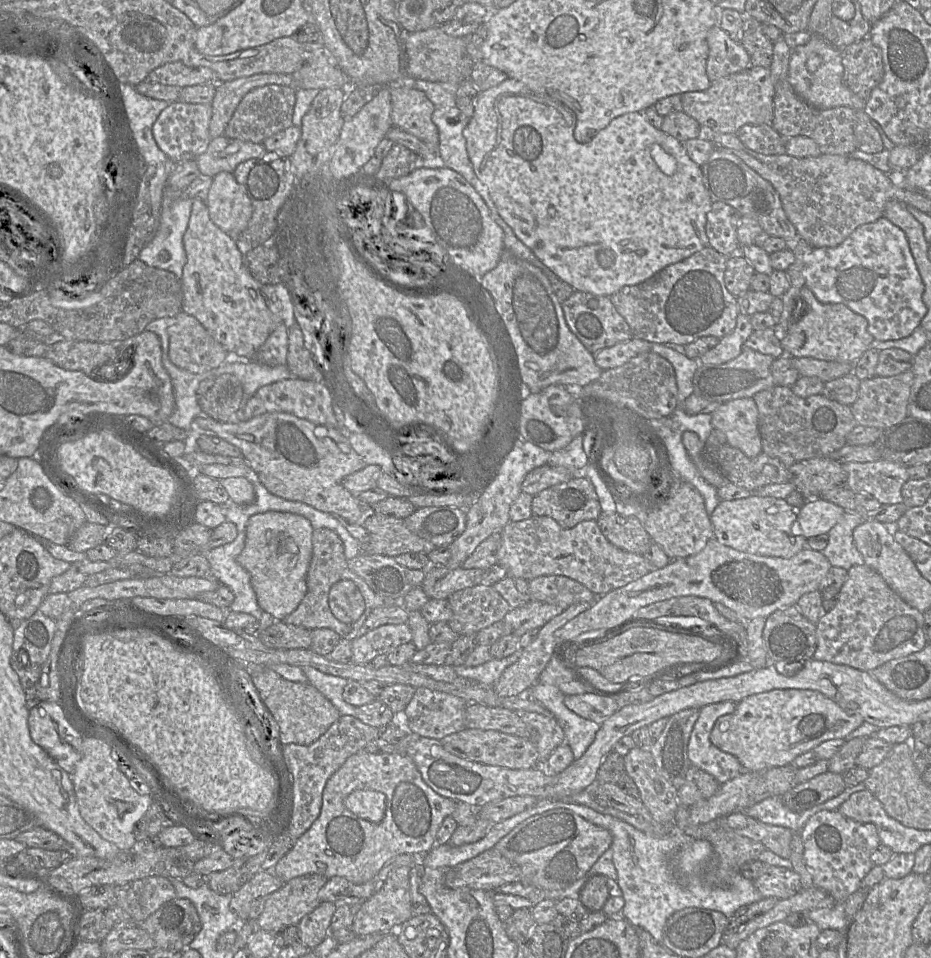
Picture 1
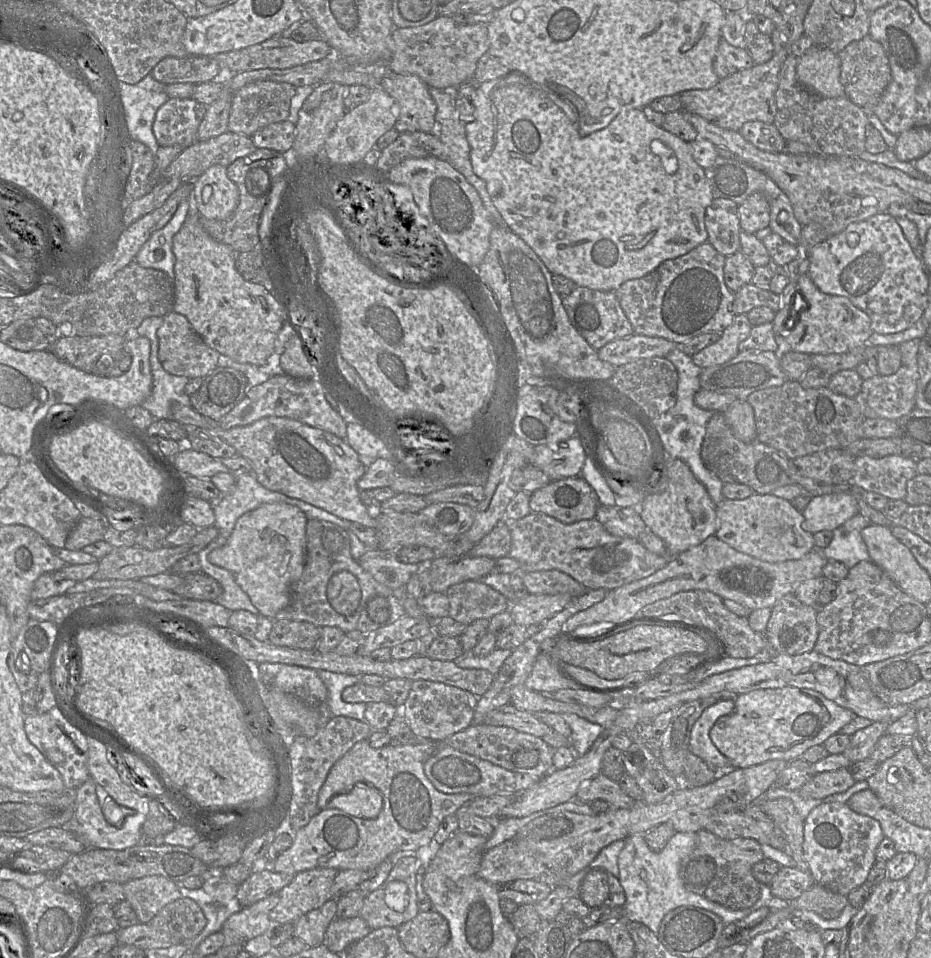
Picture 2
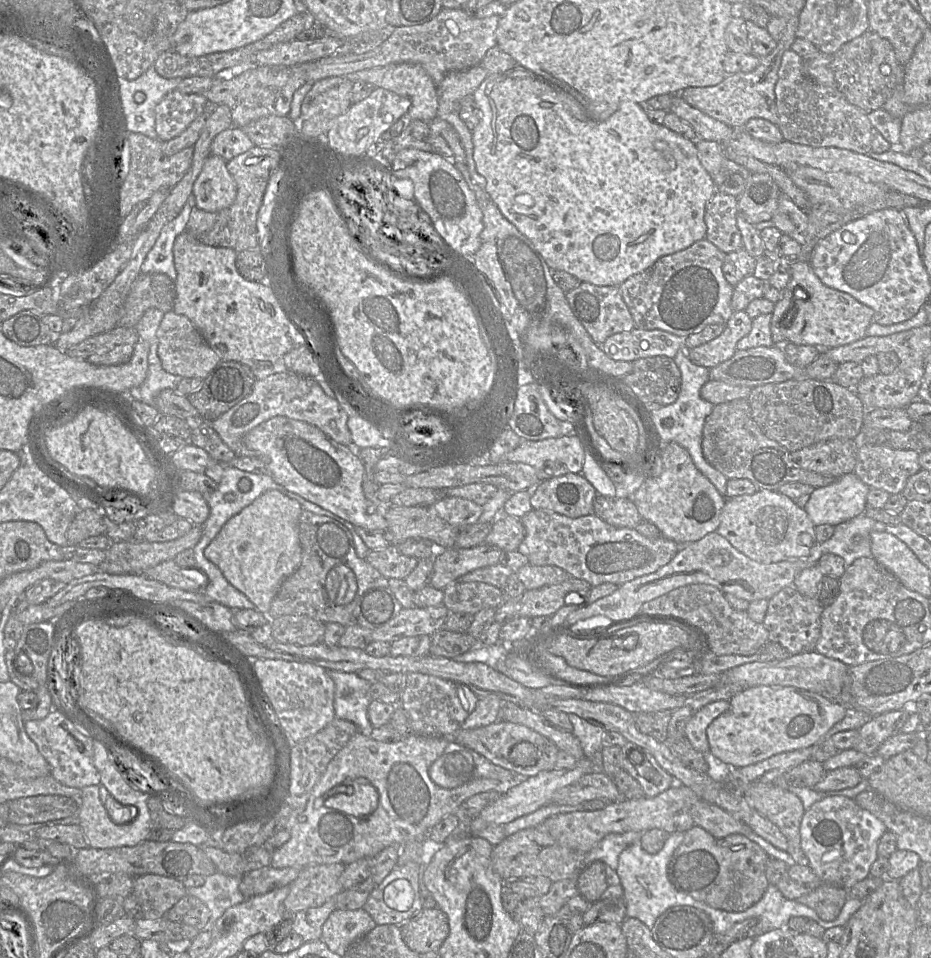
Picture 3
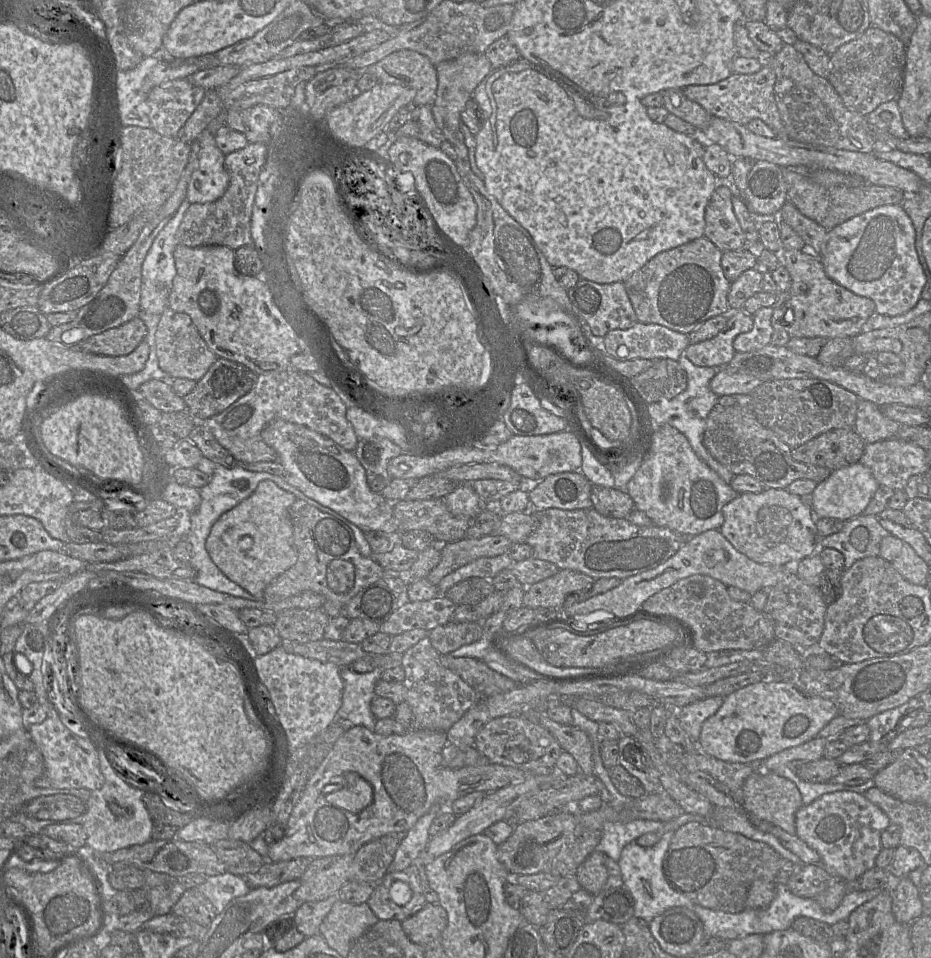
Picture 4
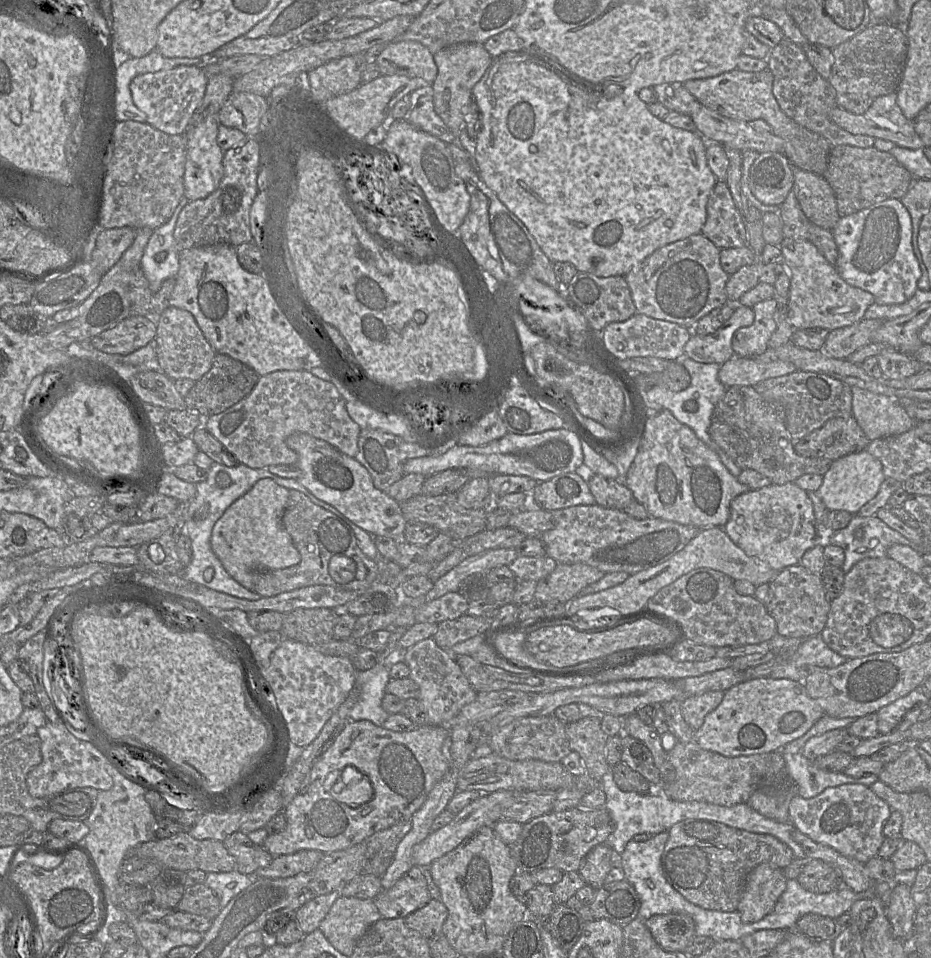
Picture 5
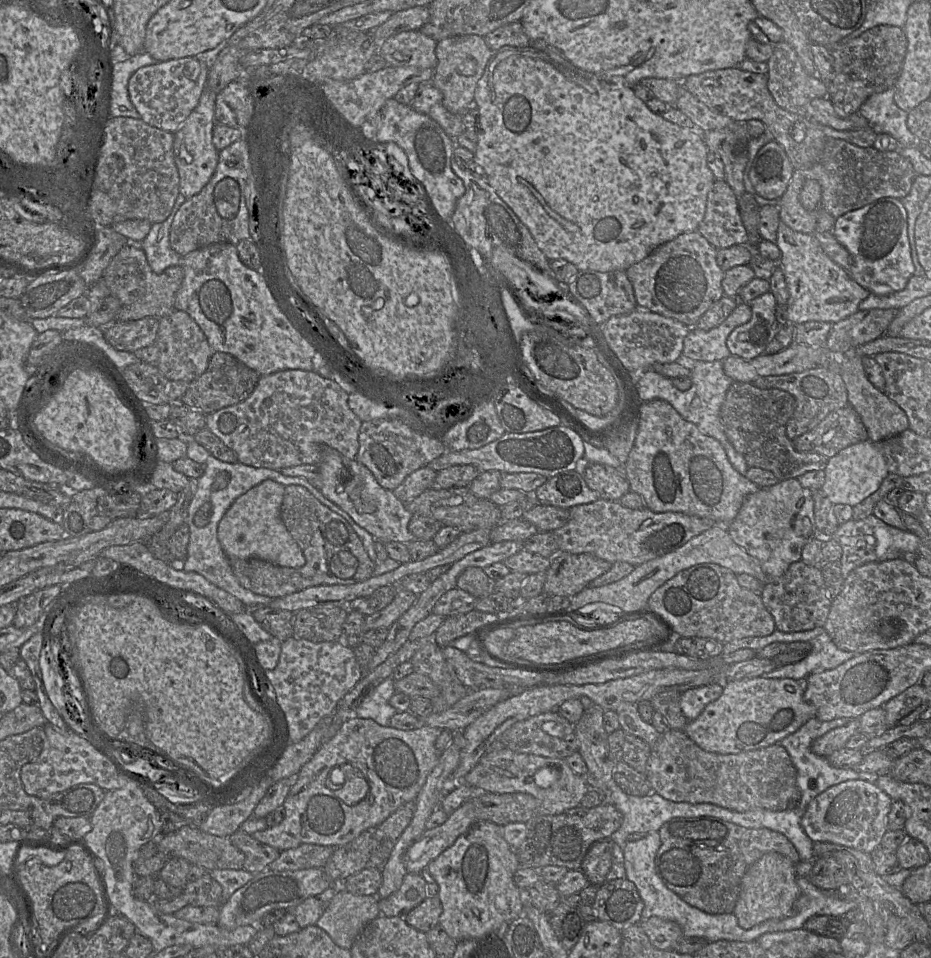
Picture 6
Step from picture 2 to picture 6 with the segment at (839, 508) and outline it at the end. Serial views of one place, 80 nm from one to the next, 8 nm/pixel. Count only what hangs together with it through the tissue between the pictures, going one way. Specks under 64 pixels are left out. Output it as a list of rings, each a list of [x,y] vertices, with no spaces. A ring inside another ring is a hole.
[[[870,440],[850,445],[829,458],[825,468],[825,482],[821,488],[828,499],[835,504],[852,507],[874,493],[889,474],[886,460]]]

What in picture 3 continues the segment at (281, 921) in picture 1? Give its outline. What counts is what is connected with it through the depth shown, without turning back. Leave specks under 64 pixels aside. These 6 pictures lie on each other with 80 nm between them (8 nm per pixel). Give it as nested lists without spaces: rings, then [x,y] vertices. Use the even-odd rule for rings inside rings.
[[[342,863],[310,865],[302,868],[290,886],[284,900],[286,917],[291,918],[299,911],[322,906],[342,891],[339,878],[346,865]]]

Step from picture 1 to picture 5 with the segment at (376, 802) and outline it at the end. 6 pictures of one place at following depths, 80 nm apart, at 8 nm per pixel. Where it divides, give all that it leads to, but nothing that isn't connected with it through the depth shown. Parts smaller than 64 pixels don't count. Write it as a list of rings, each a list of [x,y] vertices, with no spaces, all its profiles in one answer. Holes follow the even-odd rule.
[[[355,768],[353,769],[355,773],[348,771],[345,773],[346,777],[344,777],[345,783],[354,779],[352,783],[345,785],[344,781],[337,781],[330,789],[330,793],[336,800],[351,808],[356,808],[370,801],[373,798],[374,791],[369,779]]]

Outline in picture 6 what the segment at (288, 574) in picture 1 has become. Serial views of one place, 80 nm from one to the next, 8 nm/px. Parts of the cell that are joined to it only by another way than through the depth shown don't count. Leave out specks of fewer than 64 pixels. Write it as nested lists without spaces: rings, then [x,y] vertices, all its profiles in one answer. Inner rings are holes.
[[[271,479],[264,480],[240,495],[218,523],[217,535],[229,558],[259,558],[282,567],[302,567],[306,559],[281,519],[285,486]]]

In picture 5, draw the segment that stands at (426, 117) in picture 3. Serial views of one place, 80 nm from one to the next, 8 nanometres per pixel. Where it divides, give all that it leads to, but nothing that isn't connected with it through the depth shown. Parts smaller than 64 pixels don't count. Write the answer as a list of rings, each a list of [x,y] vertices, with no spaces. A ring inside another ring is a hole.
[[[392,41],[386,44],[376,57],[381,75],[403,75],[422,78],[432,85],[437,76],[433,54],[423,44],[408,41]]]

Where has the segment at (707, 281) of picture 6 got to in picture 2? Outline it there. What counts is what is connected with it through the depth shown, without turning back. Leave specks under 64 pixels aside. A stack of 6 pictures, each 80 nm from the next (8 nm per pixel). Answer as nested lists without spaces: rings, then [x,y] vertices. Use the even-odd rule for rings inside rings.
[[[709,242],[662,262],[641,278],[627,280],[614,292],[635,334],[683,344],[707,332],[722,333],[733,322],[734,293],[724,281],[726,256]]]

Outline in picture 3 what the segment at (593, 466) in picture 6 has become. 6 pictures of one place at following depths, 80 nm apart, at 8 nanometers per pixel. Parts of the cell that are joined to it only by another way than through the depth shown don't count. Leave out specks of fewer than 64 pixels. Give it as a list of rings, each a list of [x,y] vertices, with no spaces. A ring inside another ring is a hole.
[[[597,494],[593,501],[593,512],[606,523],[618,528],[635,529],[642,520],[629,498],[608,498]]]

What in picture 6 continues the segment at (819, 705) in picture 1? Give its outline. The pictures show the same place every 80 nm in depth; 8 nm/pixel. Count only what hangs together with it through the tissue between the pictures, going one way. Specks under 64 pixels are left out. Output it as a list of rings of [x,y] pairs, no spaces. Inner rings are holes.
[[[754,677],[731,680],[723,685],[721,696],[709,703],[694,720],[684,727],[687,736],[701,749],[719,754],[737,754],[764,748],[780,741],[798,730],[806,721],[815,717],[815,708],[803,697],[798,682],[790,678]]]

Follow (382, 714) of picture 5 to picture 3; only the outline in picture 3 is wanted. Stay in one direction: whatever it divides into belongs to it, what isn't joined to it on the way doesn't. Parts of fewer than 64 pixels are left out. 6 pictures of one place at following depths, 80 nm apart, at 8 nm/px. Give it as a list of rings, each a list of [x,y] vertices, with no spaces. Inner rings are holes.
[[[328,671],[335,683],[335,718],[354,723],[358,730],[370,736],[373,726],[369,721],[367,709],[371,703],[369,688],[372,683],[357,673]]]

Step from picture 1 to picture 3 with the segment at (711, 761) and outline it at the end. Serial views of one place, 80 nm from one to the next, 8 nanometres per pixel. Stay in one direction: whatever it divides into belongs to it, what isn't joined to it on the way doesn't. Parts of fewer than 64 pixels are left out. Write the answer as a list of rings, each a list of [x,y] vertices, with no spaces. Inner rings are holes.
[[[727,700],[711,702],[689,719],[685,727],[685,736],[695,750],[702,754],[710,753],[706,729],[715,718],[726,712],[729,706]]]

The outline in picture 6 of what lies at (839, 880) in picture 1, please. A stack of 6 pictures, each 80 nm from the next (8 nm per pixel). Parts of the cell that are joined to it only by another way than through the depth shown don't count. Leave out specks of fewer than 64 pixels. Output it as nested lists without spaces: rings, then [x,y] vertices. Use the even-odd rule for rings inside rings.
[[[848,780],[827,788],[810,801],[801,827],[813,842],[830,842],[871,853],[880,846],[887,829],[892,799],[876,783]]]

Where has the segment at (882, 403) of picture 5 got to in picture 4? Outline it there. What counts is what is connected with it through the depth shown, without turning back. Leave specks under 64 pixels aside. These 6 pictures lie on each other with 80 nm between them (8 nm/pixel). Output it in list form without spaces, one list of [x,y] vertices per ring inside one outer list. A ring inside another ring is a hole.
[[[860,400],[854,429],[866,444],[895,438],[901,426],[886,417],[875,403]]]

